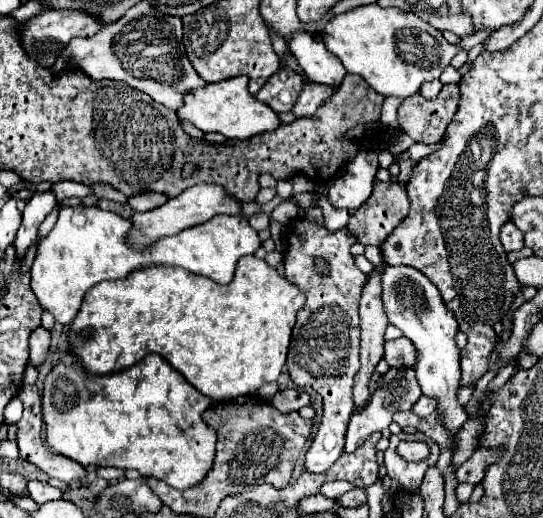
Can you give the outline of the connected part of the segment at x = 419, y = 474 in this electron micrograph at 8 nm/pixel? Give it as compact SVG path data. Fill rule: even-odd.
M418 430L416 434L396 434L396 436L390 436L390 446L384 452L384 466L388 470L388 476L400 484L400 490L402 492L410 492L410 490L420 488L426 470L438 462L438 456L440 456L440 446L432 438L428 438L424 432ZM400 440L422 440L422 442L428 442L430 448L432 448L430 458L426 462L416 462L416 464L402 460L396 454L396 446L398 446Z

